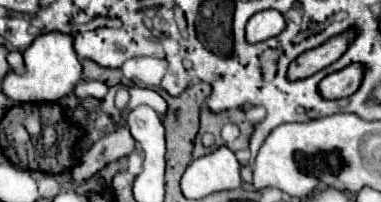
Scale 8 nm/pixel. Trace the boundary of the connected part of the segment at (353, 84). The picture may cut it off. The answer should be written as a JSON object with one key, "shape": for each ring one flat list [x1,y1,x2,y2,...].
{"shape":[[348,65,346,69,324,77,318,83,318,93,322,93,322,97,326,97,326,99,350,97,360,87,362,75,364,75,362,65]]}

